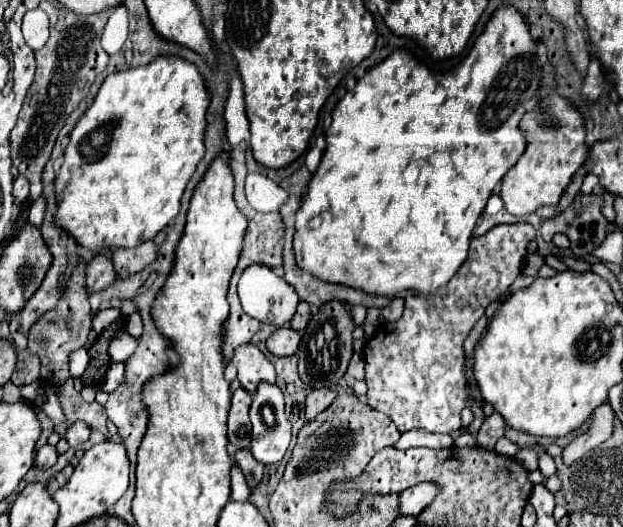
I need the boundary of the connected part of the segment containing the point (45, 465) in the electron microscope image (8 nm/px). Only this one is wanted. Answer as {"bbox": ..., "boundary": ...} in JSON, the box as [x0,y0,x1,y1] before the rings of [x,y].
{"bbox":[35,445,59,469],"boundary":[[[45,445],[45,447],[41,447],[41,449],[37,451],[37,455],[35,455],[35,467],[37,467],[37,469],[49,469],[49,467],[55,465],[57,457],[59,457],[57,449],[55,449],[53,445]]]}

